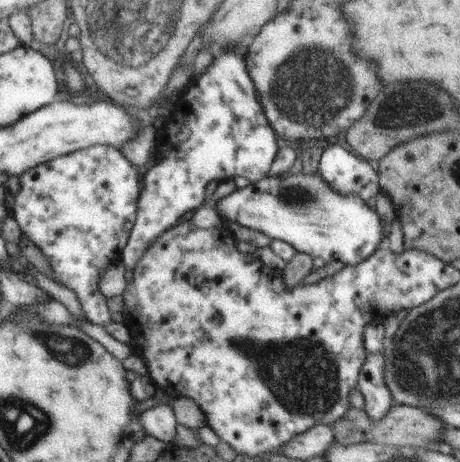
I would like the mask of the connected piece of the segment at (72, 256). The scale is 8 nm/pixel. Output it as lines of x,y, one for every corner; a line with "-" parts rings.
111,146
87,147
67,156
55,157
49,162
31,168
18,176
19,192
13,196
11,216
17,222
20,233
45,256
55,280
75,294
85,318
94,325
105,328
114,340
129,343
130,331
123,322
111,321
107,306
102,303
99,293
99,280
105,270
119,260
123,246
127,242
129,230
135,222
135,200
141,190
141,180
137,170

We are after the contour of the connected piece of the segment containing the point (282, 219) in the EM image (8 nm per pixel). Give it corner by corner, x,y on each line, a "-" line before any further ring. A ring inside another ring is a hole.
299,172
285,178
281,176
271,178
269,174
269,178
259,179
257,183
247,184
244,188
235,189
227,196
218,199
215,202
215,212
221,220
235,222
241,228
257,230
271,240
283,240
297,253
305,253
315,258
319,256
323,262
337,260
345,266
361,263
386,241
385,222
373,208
369,208
365,201
355,194
343,196
335,192
330,184
325,184
319,178
317,173
305,176

